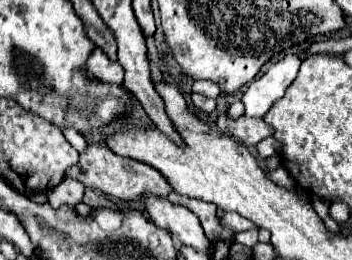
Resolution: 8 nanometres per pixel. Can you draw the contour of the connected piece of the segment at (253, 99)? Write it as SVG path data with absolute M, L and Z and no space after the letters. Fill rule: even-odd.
M287 55L267 69L267 73L263 75L263 83L261 83L261 77L253 79L241 97L245 105L245 115L263 117L269 111L269 107L277 99L281 99L285 89L293 83L293 79L297 77L299 65L301 65L301 59L297 55Z

